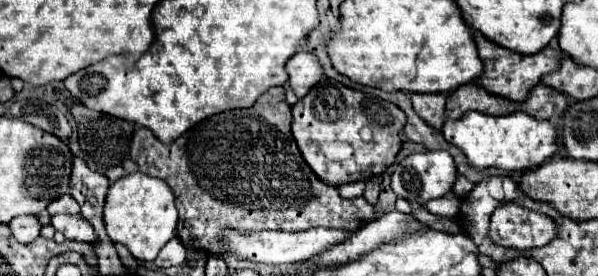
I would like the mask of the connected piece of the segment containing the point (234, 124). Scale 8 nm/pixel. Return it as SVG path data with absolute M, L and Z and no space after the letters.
M272 87L256 105L218 113L188 129L170 145L160 143L146 127L138 127L134 131L130 159L138 163L142 173L160 177L172 187L180 213L178 239L184 243L184 247L220 255L216 253L216 241L220 239L220 229L224 227L234 227L240 231L280 229L290 233L300 233L314 227L356 231L364 223L376 219L374 207L364 197L342 199L336 187L320 181L318 175L308 167L292 137L292 107L286 103L284 93L284 87Z

